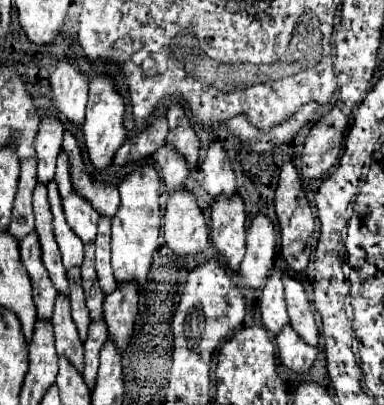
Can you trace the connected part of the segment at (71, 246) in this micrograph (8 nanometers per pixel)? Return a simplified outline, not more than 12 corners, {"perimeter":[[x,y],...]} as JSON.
{"perimeter":[[55,179],[49,181],[53,229],[65,269],[81,265],[83,241],[65,221]]}

